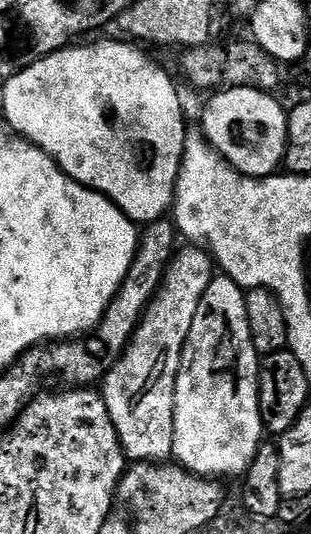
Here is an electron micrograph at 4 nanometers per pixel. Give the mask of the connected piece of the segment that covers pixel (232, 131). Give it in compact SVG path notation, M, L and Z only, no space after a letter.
M226 87L215 92L200 128L214 150L246 177L269 177L283 164L288 144L288 113L269 92L249 87Z

